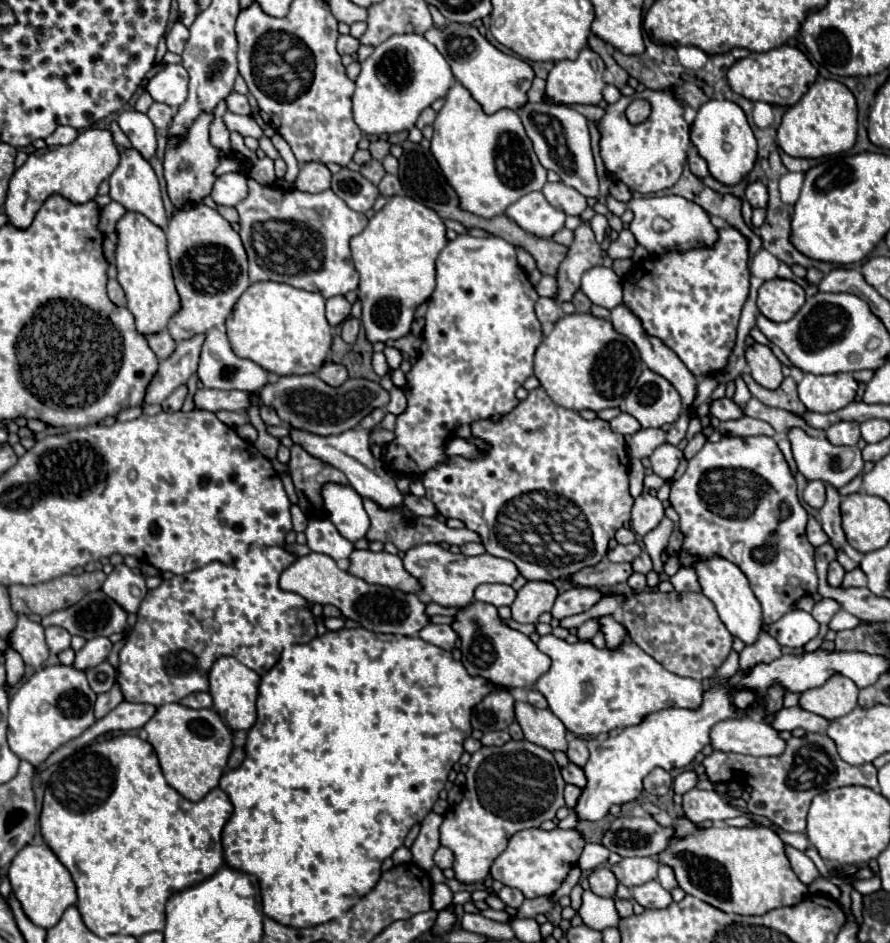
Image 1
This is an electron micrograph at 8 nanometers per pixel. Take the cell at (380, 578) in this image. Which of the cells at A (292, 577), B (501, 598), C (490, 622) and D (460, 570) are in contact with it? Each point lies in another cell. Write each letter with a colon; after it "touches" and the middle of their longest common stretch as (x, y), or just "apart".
A: touches (380, 585)
B: apart
C: apart
D: touches (413, 576)

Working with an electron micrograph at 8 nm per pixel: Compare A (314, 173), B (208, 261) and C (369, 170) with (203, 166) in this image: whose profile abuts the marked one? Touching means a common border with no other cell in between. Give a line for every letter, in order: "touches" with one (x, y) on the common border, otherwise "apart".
A: apart
B: touches (187, 209)
C: apart

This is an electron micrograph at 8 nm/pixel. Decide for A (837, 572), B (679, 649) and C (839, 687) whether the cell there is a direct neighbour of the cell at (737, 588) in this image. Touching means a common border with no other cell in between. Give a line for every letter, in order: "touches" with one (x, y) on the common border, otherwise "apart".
A: apart
B: touches (718, 614)
C: apart

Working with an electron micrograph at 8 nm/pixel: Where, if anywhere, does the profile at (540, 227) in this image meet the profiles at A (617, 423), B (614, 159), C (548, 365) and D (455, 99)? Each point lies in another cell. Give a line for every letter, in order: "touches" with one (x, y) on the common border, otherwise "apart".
A: apart
B: apart
C: apart
D: touches (521, 197)

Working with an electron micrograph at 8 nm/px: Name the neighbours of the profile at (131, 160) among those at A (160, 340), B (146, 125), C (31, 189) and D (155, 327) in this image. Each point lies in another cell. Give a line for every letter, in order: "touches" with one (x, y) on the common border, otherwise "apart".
A: apart
B: touches (139, 153)
C: touches (116, 166)
D: touches (147, 218)

